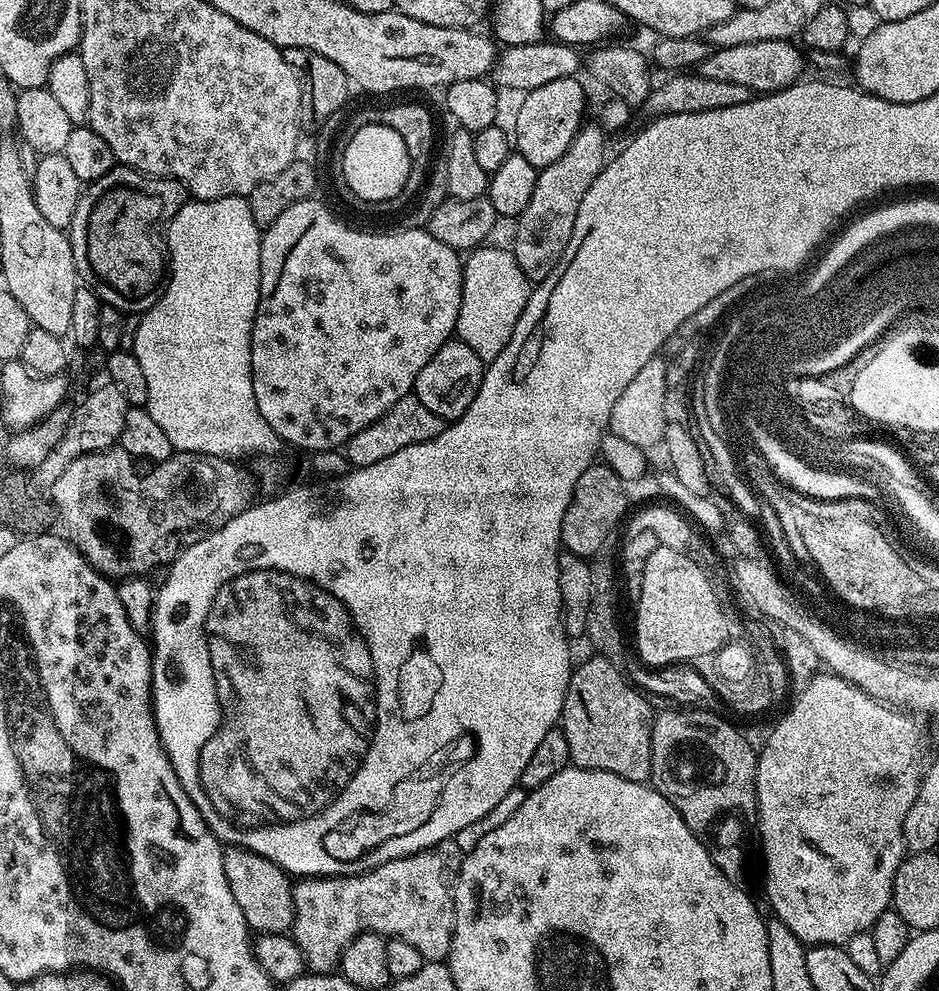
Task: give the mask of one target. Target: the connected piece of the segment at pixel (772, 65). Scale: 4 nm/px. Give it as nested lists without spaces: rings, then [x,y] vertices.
[[[771,40],[770,42],[742,42],[742,46],[717,48],[712,56],[701,61],[699,75],[718,78],[718,82],[738,82],[751,88],[756,94],[771,94],[790,87],[801,79],[800,71],[806,64],[803,56],[795,48],[792,40]]]

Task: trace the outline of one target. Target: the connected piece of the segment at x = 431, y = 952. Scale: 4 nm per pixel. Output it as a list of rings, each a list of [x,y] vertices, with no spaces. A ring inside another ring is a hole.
[[[455,839],[444,840],[441,844],[436,844],[432,848],[427,848],[425,852],[415,852],[406,858],[394,858],[390,862],[386,862],[382,866],[378,866],[374,870],[364,872],[360,876],[314,876],[311,878],[300,878],[292,885],[292,897],[294,898],[294,922],[292,923],[292,931],[290,933],[297,946],[302,950],[306,961],[306,968],[309,972],[333,972],[335,973],[340,967],[340,956],[346,950],[346,946],[350,946],[350,942],[354,942],[356,936],[361,936],[363,932],[376,932],[385,938],[395,938],[402,942],[408,942],[410,946],[414,946],[414,950],[418,950],[418,954],[424,956],[428,962],[444,962],[447,961],[448,951],[452,945],[452,931],[456,925],[456,897],[454,889],[456,886],[456,875],[460,872],[460,867],[464,861],[466,853],[457,846]]]

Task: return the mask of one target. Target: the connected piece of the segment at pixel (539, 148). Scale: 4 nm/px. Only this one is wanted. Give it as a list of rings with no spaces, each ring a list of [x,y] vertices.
[[[558,78],[558,82],[546,82],[546,86],[538,86],[534,89],[533,92],[527,93],[523,97],[524,100],[520,104],[520,109],[516,112],[516,136],[514,132],[514,144],[515,147],[519,150],[521,155],[524,155],[537,170],[542,168],[548,168],[554,162],[558,162],[560,158],[567,152],[567,148],[571,146],[572,140],[575,138],[576,133],[580,131],[582,125],[585,123],[584,119],[584,88],[579,84],[579,79],[576,78]]]

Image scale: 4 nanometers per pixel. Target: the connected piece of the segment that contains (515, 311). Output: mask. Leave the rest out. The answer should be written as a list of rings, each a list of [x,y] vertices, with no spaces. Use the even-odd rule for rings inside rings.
[[[488,247],[469,251],[463,261],[462,306],[455,330],[458,339],[466,342],[466,346],[470,346],[470,350],[485,362],[491,362],[506,350],[506,342],[510,342],[510,334],[514,334],[522,310],[526,310],[530,291],[530,279],[516,261],[514,252],[507,247]]]

